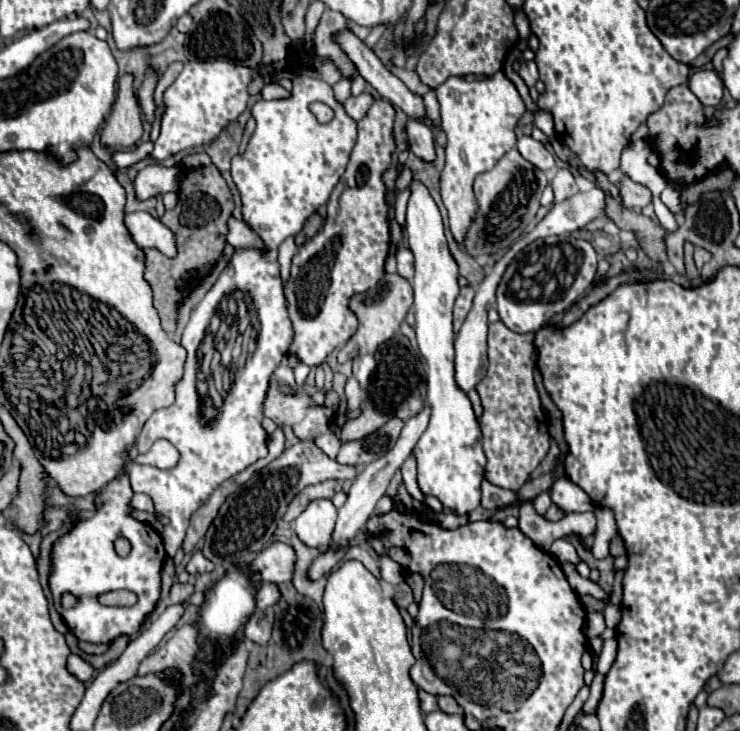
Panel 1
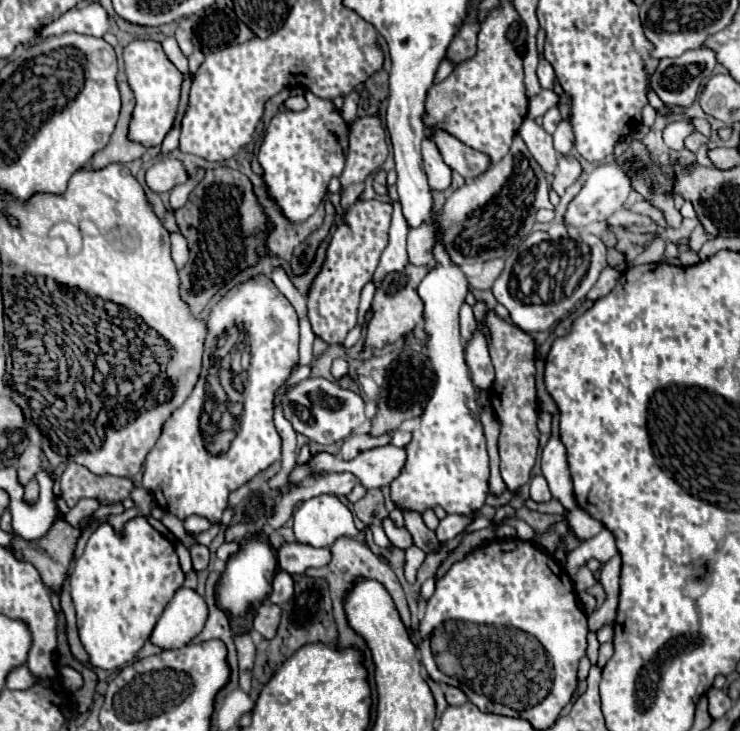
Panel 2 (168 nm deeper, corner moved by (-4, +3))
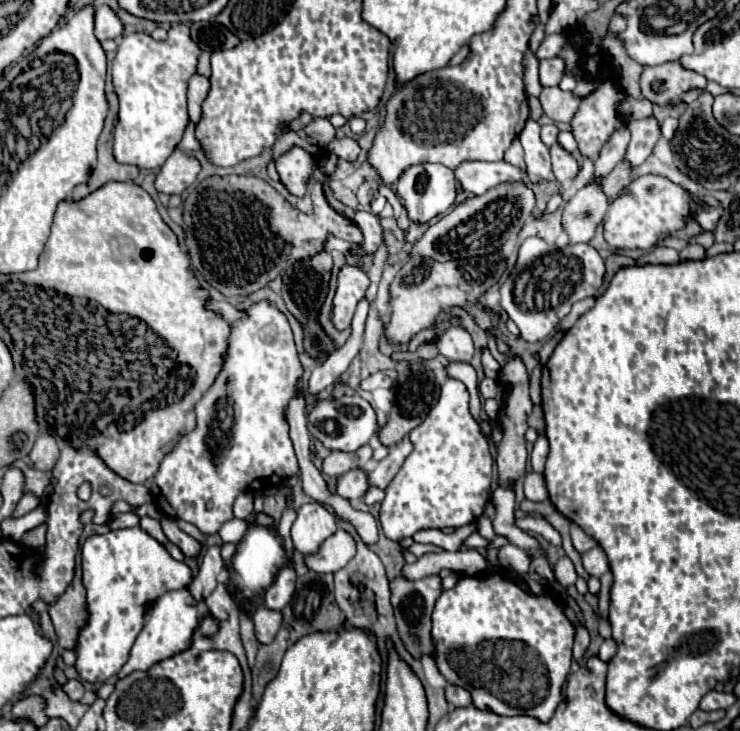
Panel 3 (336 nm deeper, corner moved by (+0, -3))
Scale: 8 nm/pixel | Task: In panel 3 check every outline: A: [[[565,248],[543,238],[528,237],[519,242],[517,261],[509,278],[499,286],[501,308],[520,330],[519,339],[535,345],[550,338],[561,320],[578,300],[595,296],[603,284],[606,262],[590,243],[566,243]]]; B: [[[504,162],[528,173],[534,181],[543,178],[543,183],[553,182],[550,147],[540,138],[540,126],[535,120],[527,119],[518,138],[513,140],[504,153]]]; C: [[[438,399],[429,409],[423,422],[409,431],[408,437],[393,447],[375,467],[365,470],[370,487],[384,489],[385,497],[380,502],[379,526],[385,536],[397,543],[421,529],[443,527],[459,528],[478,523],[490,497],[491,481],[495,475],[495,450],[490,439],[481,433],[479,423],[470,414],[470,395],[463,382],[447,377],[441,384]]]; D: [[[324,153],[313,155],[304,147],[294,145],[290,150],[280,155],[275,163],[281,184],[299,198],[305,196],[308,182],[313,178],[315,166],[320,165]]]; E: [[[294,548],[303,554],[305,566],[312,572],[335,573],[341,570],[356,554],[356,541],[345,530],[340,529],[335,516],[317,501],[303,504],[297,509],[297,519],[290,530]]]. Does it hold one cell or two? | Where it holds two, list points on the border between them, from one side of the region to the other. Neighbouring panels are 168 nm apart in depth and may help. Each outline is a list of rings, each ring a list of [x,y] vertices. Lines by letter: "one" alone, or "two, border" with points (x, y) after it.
A: one
B: two, border (518, 138), (523, 149), (525, 171)
C: two, border (407, 438), (412, 449), (383, 488)
D: one
E: two, border (339, 529), (327, 537), (315, 551), (303, 555)

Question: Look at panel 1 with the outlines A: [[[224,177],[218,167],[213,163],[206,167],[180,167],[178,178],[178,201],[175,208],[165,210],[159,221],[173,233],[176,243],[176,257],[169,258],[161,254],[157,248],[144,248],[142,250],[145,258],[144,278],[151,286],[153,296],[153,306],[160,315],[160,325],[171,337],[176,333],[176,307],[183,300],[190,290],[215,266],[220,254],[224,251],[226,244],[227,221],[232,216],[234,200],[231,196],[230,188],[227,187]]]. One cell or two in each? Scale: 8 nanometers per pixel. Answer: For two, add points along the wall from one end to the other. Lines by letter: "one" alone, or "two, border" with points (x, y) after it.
A: one

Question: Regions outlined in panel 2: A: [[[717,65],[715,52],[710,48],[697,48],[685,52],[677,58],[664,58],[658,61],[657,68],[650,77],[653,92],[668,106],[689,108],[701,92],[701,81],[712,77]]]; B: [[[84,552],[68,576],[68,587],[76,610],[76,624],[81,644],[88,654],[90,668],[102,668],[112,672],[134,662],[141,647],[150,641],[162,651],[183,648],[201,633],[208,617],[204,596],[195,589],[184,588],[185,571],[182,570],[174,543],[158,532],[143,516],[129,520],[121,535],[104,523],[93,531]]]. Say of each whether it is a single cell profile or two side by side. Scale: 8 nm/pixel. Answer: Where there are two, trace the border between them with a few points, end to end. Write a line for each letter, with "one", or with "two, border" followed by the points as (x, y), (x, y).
A: one
B: two, border (182, 587), (162, 608), (147, 638), (148, 640)

